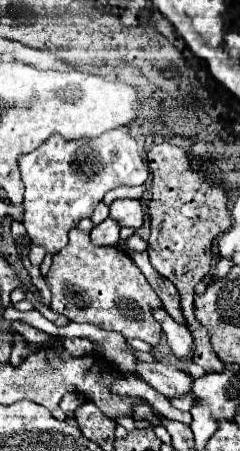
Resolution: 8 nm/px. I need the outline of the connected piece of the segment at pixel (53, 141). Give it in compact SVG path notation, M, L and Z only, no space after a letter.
M127 127L113 129L97 139L65 141L51 135L41 147L23 155L19 167L25 183L23 225L31 241L43 245L49 253L57 253L67 245L69 229L77 227L79 219L91 217L107 191L119 185L143 185L149 179L149 167Z

